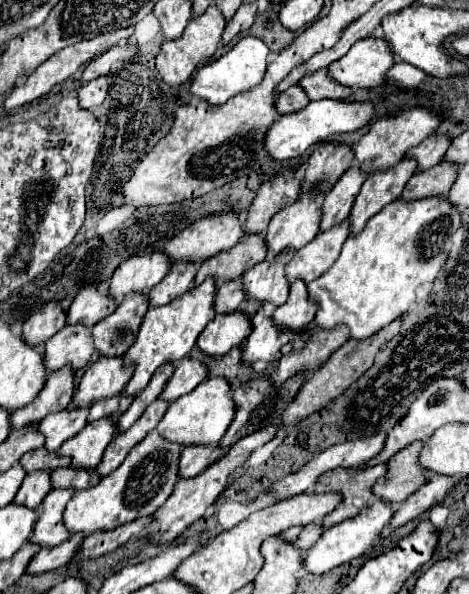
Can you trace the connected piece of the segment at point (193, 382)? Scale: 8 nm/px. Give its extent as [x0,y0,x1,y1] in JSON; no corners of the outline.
[159,357,207,403]

